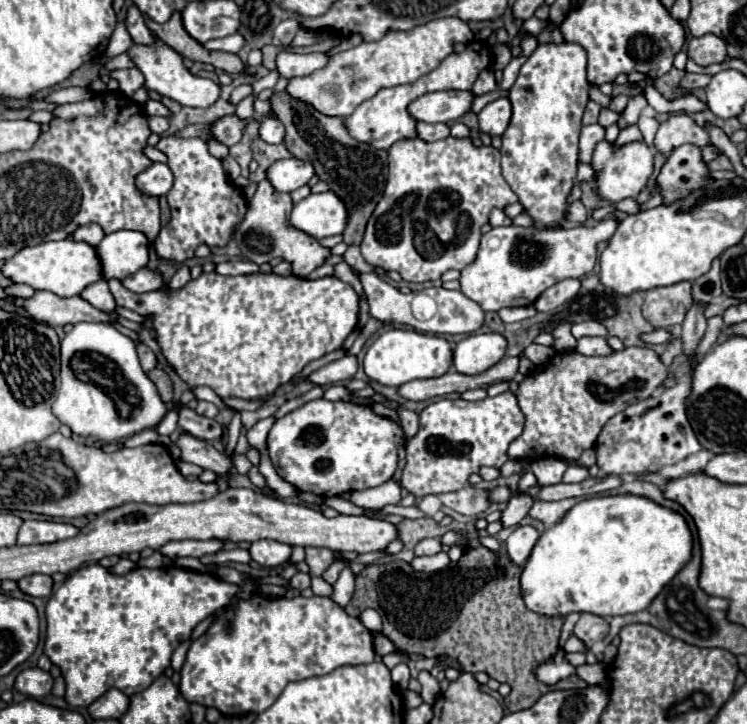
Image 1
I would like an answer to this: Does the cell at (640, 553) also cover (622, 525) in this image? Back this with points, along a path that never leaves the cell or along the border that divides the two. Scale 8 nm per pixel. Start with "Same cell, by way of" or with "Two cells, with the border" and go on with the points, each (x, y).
Same cell, by way of (631, 538)

